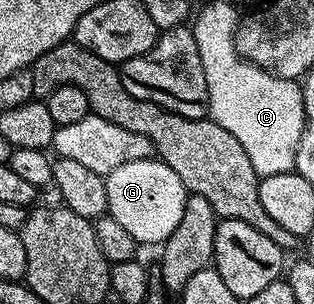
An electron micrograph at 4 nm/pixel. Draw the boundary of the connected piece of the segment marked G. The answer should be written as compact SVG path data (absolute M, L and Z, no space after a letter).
M156 157L143 161L127 161L127 165L119 165L119 169L105 176L105 184L108 215L115 217L115 221L119 221L119 225L123 225L123 229L127 229L127 233L131 233L131 237L135 237L139 245L161 245L171 237L171 233L175 233L175 225L179 225L179 220L183 218L183 205L187 198L183 181L179 181L179 173L175 173L175 169L171 169Z

